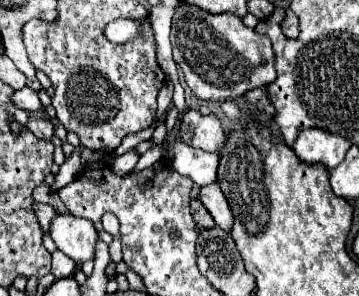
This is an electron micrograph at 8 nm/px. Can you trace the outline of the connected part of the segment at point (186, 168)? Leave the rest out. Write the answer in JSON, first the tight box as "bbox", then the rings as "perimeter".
{"bbox":[172,141,220,187],"perimeter":[[[176,141],[172,167],[180,175],[188,175],[196,185],[206,187],[208,183],[216,183],[218,165],[220,165],[220,153],[196,151],[194,147]]]}

